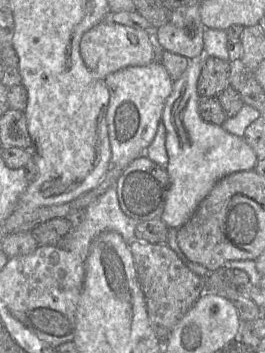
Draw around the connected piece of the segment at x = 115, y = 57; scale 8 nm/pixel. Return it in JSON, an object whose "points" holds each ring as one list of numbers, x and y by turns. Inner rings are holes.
{"points":[[108,19,88,30,80,41,80,54,86,67,100,80,127,67,146,66,158,59,160,51,155,38,142,29,128,27]]}

